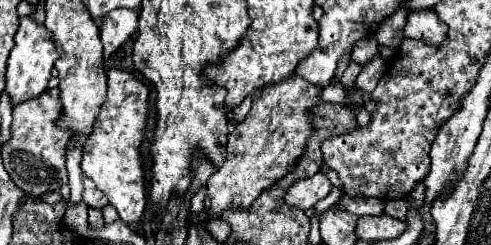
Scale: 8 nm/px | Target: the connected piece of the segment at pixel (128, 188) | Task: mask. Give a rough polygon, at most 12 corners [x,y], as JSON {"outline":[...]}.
{"outline":[[107,71],[83,173],[119,219],[147,207],[149,87]]}

